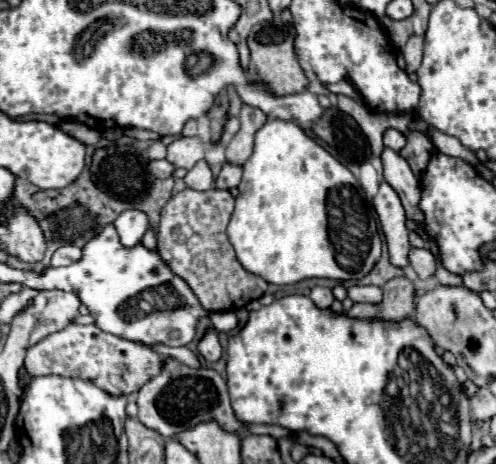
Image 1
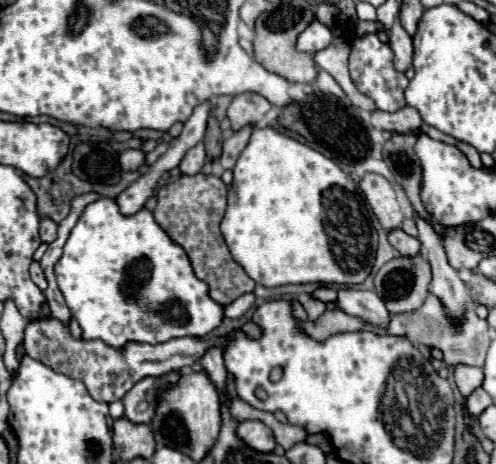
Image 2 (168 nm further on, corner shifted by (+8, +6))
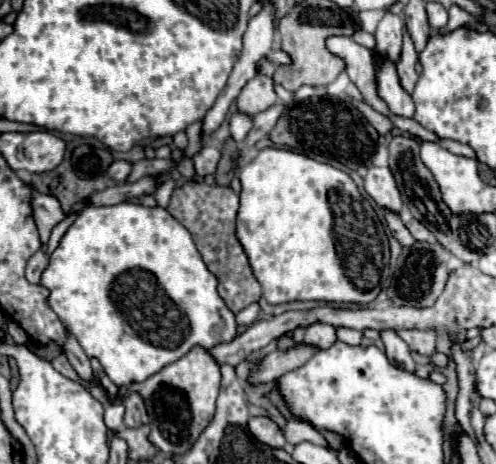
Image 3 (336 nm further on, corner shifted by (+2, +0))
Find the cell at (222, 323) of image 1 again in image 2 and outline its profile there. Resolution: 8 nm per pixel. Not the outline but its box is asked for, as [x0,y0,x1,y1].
[224,294,256,318]

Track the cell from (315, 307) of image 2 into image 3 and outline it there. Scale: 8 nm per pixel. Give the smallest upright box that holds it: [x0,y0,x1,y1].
[304,322,336,350]

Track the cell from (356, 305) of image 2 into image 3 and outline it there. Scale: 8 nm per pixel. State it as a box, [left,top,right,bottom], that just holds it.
[380,328,414,370]

